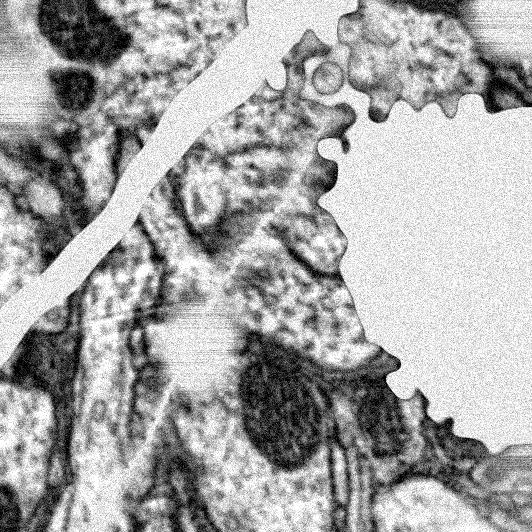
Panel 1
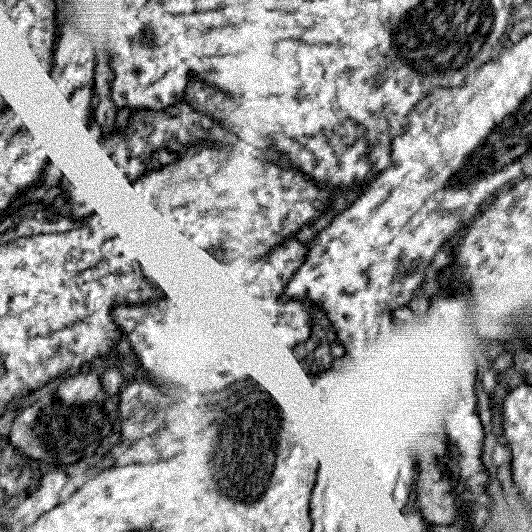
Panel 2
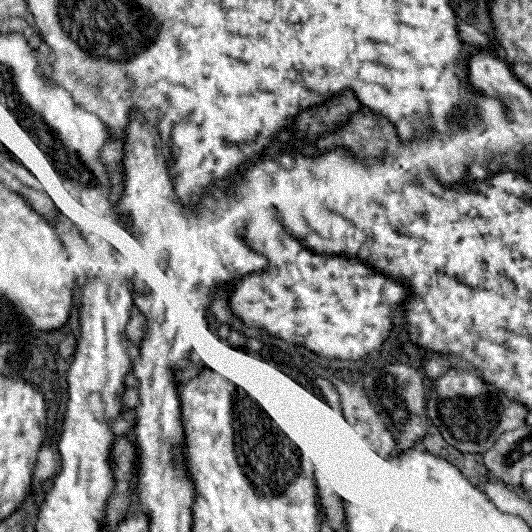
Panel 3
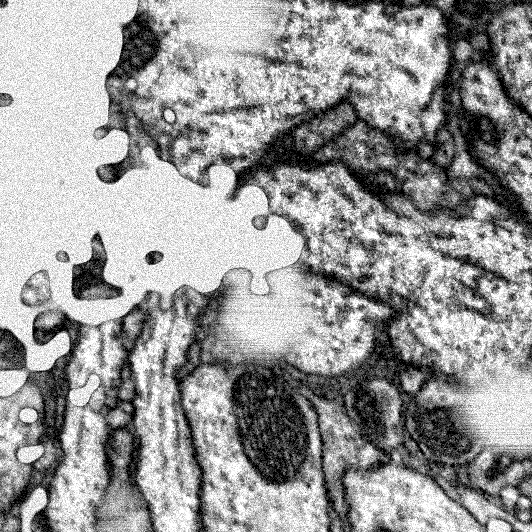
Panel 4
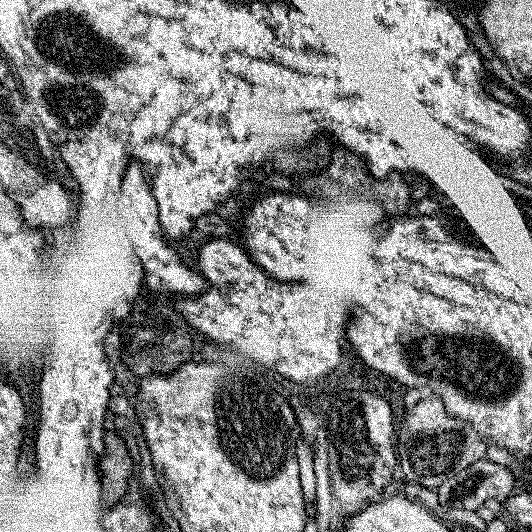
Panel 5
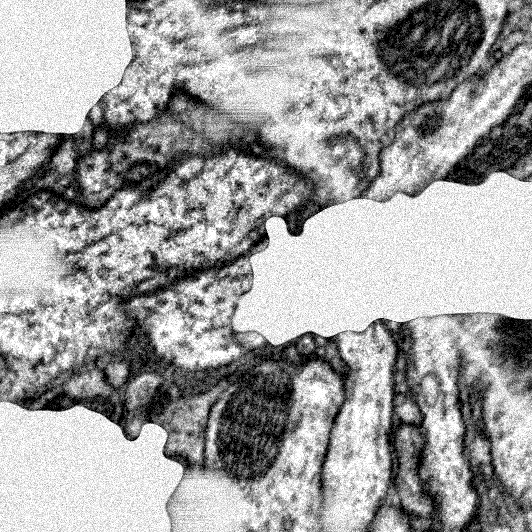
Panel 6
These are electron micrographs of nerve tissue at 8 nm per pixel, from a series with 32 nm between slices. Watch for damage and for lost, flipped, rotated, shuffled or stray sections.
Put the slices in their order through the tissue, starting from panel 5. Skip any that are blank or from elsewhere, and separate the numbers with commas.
5, 1, 3, 4, 6, 2

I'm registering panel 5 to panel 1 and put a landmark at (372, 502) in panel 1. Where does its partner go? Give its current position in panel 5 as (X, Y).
(342, 521)

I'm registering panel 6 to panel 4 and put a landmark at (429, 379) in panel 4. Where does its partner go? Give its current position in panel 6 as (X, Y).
(96, 372)

